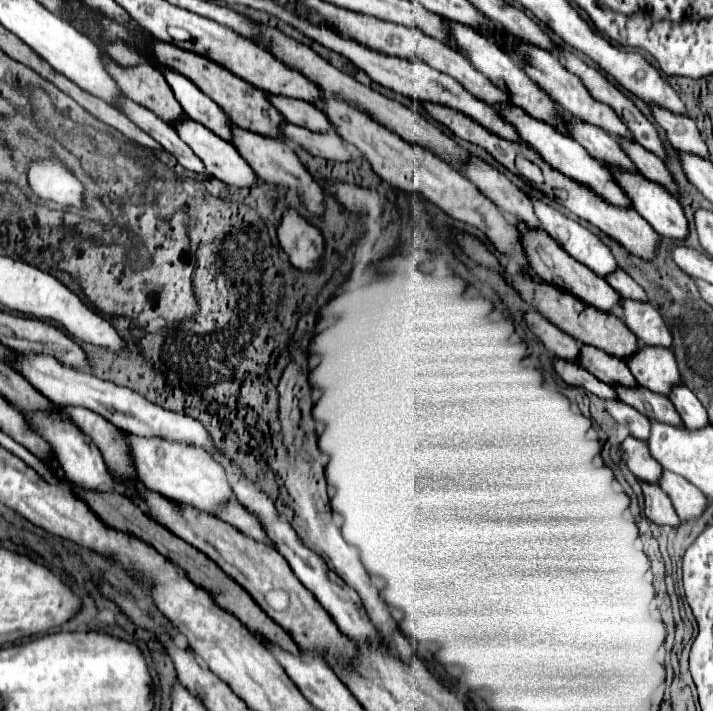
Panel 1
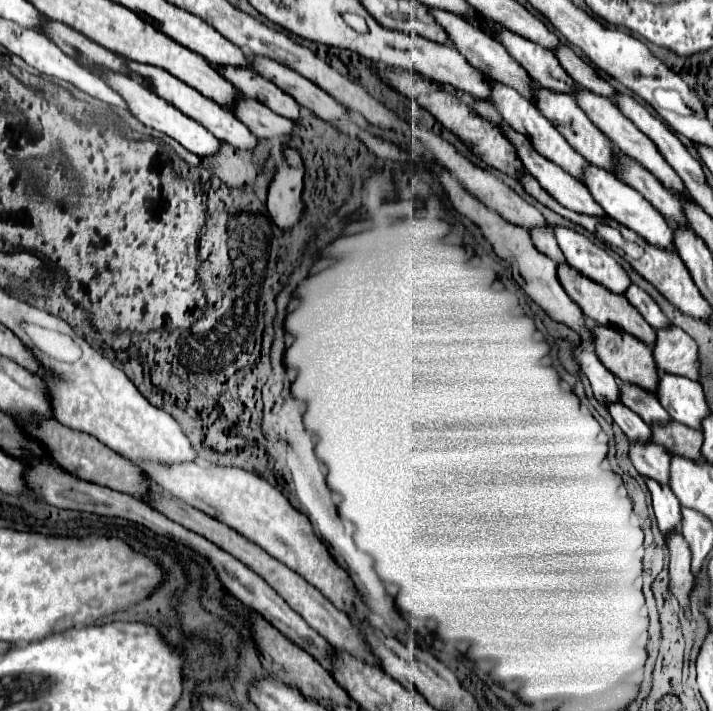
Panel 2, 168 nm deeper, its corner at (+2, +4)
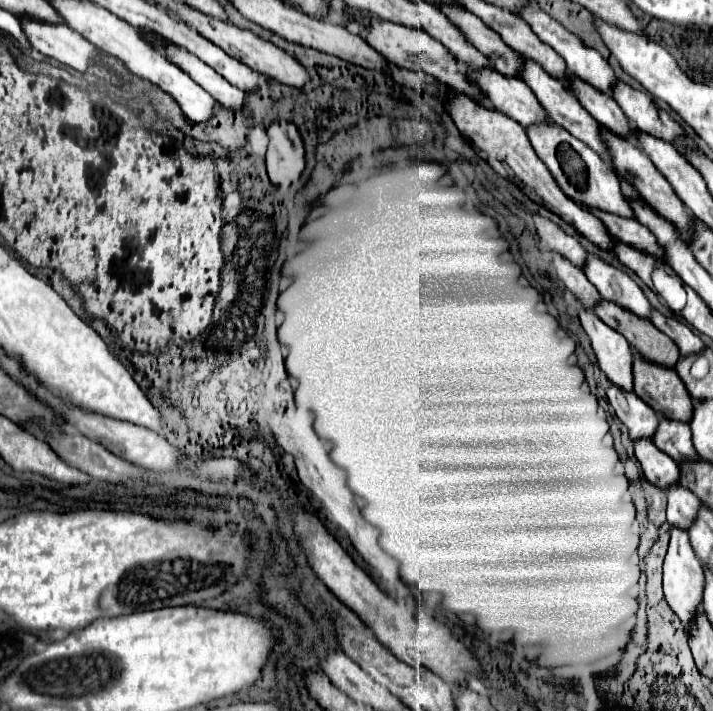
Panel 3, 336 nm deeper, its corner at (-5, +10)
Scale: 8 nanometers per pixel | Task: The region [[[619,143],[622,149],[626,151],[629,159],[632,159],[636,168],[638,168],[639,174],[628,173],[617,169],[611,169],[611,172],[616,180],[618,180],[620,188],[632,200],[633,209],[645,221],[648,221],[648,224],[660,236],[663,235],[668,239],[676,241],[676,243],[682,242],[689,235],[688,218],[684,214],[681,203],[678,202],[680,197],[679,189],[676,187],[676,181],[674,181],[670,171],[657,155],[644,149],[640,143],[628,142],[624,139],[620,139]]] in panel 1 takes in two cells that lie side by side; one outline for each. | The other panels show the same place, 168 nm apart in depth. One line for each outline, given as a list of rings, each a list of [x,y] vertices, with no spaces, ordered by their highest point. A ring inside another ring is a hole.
[[[620,139],[619,143],[622,149],[626,151],[629,159],[632,159],[636,168],[638,168],[639,174],[645,175],[647,179],[664,186],[664,189],[673,198],[679,200],[680,194],[678,187],[676,187],[676,181],[674,181],[670,171],[657,155],[644,149],[640,143],[628,142],[624,139]]]
[[[611,169],[611,172],[616,180],[618,180],[620,188],[623,189],[630,200],[632,200],[633,209],[635,209],[645,221],[648,221],[648,224],[656,233],[672,239],[676,241],[676,243],[682,242],[683,239],[688,237],[688,218],[686,218],[684,214],[681,203],[673,198],[673,196],[664,189],[664,186],[651,181],[651,179],[647,179],[645,175],[628,173],[617,169]]]

